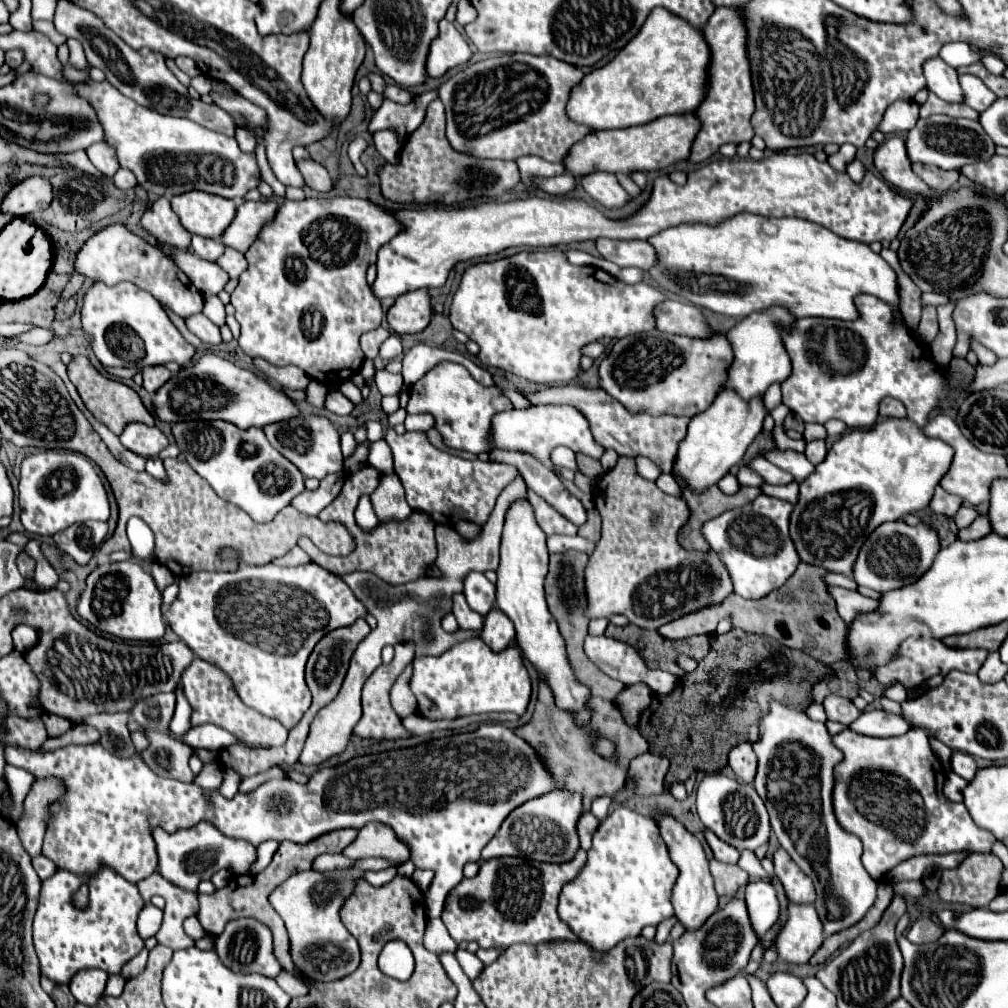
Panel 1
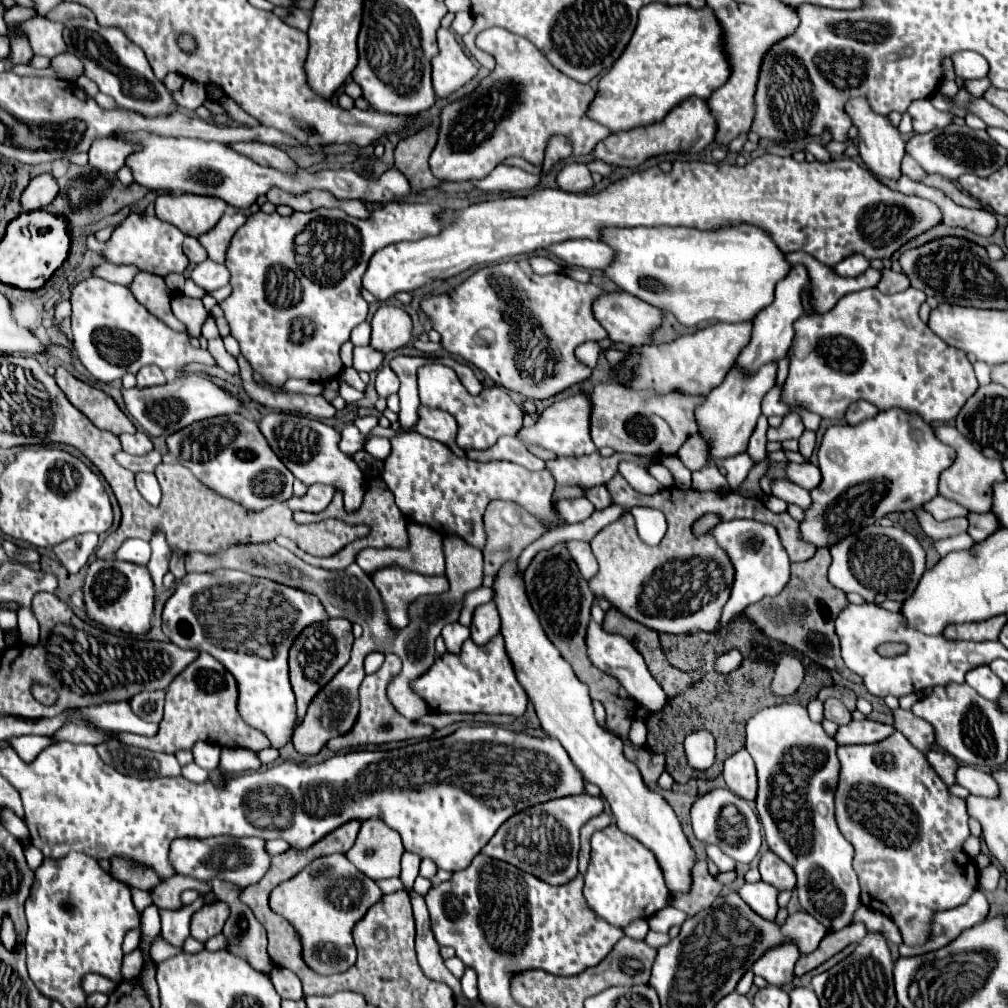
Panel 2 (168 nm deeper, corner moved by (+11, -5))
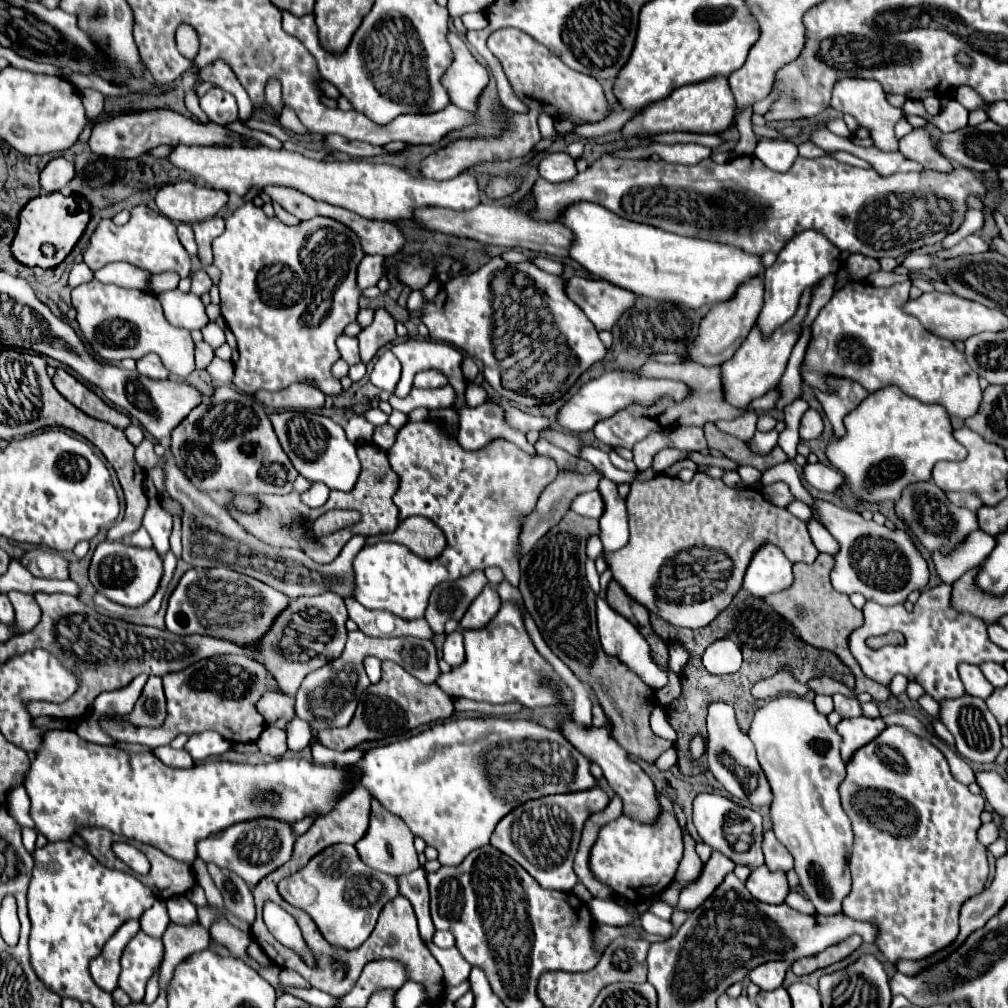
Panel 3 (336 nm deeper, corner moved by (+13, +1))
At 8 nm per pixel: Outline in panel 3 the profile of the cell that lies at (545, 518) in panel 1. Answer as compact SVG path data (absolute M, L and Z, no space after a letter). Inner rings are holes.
M568 512L562 524L554 526L538 544L526 552L520 560L522 580L520 594L528 614L534 618L540 628L542 638L550 646L550 650L590 688L594 688L596 698L610 720L612 738L632 756L642 758L646 762L656 762L656 758L672 746L672 742L658 738L650 730L650 714L656 706L654 690L646 688L646 684L624 668L624 664L616 656L606 656L596 630L596 594L586 580L586 542L590 536L598 536L600 526L598 520L590 520L578 516L576 512Z

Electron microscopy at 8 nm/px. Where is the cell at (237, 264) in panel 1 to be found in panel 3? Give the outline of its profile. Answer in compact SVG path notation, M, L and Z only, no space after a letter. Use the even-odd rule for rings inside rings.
M198 270L192 274L192 294L202 296L204 292L210 290L210 286L212 286L212 280L204 270Z

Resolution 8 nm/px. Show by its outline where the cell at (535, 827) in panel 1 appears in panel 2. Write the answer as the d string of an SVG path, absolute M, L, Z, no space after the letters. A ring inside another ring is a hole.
M586 792L578 796L564 796L548 800L544 804L536 804L508 818L508 822L504 822L504 826L500 826L500 830L492 836L488 846L484 846L482 854L514 864L520 870L534 874L552 886L564 884L578 874L580 826L588 822L592 816L598 816L602 808L604 808L602 798L594 798Z

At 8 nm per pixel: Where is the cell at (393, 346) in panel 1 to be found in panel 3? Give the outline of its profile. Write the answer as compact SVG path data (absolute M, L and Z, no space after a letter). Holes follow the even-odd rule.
M340 334L338 340L336 340L336 346L342 354L342 358L352 366L352 364L358 364L360 362L360 356L358 356L358 338L350 338L346 334Z

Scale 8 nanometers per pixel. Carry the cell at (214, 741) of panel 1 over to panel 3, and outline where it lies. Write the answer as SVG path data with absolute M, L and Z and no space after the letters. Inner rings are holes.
M295 715L286 728L287 744L289 750L302 750L312 740L312 728L308 722Z

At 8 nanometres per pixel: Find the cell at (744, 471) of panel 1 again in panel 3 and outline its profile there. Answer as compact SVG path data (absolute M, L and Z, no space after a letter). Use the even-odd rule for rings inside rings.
M776 482L776 484L772 484L772 486L766 486L766 488L762 490L762 494L764 494L772 504L782 506L782 508L788 508L788 504L796 500L796 498L792 496L792 492L790 492L790 488L788 488L786 482Z

